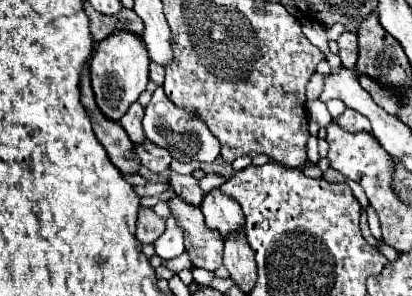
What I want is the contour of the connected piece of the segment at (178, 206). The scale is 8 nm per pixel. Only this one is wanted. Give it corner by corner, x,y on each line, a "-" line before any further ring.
181,196
167,200
171,214
179,220
179,228
185,236
185,250
191,256
193,266
215,270
223,262
223,240
215,230
209,230
199,208
187,204

